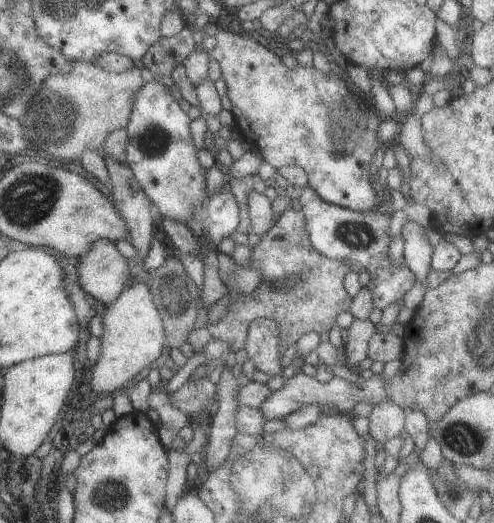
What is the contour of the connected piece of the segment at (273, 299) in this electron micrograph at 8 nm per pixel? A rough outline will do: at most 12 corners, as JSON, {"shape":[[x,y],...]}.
{"shape":[[283,211],[250,251],[262,275],[205,324],[242,349],[248,325],[278,325],[284,353],[349,312],[347,261],[310,246]]}

